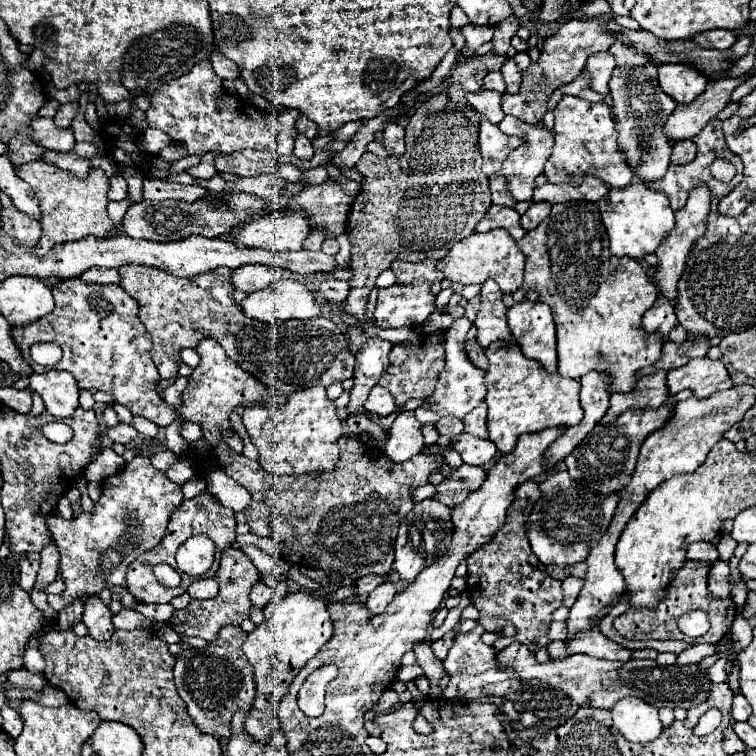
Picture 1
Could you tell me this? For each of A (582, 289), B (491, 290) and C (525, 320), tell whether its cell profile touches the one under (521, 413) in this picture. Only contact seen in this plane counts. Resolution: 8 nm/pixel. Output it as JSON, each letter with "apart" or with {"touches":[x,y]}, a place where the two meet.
{"A":{"touches":[567,376]},"B":{"touches":[500,340]},"C":{"touches":[533,359]}}

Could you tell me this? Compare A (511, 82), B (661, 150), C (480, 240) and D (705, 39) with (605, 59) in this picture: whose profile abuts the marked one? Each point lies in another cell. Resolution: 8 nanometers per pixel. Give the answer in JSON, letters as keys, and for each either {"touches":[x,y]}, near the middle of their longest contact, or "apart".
{"A":"apart","B":{"touches":[613,69]},"C":"apart","D":"apart"}

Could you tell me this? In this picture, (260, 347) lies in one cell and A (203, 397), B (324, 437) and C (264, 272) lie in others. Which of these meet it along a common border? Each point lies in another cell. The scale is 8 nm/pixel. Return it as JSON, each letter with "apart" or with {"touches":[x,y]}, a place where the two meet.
{"A":{"touches":[236,364]},"B":{"touches":[307,387]},"C":{"touches":[232,280]}}

